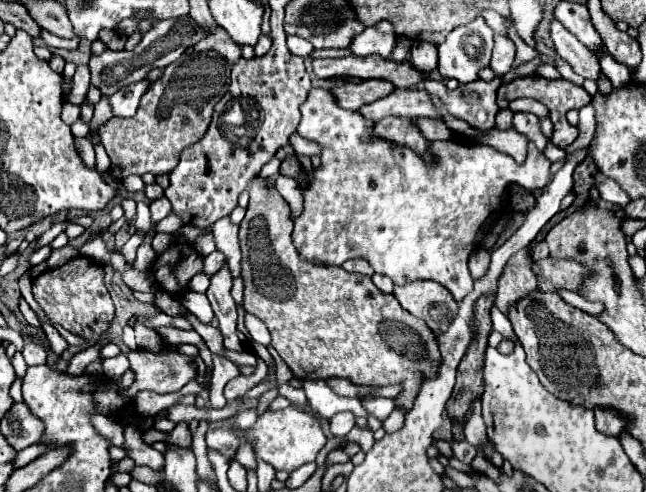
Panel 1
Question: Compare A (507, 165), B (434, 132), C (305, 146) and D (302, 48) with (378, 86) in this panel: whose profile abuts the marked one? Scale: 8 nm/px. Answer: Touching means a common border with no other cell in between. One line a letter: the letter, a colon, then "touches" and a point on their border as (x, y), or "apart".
A: touches (340, 104)
B: apart
C: apart
D: apart

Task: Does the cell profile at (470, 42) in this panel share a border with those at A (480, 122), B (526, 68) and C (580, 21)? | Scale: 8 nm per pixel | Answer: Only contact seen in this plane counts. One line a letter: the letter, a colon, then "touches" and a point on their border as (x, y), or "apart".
A: touches (469, 82)
B: apart
C: apart

